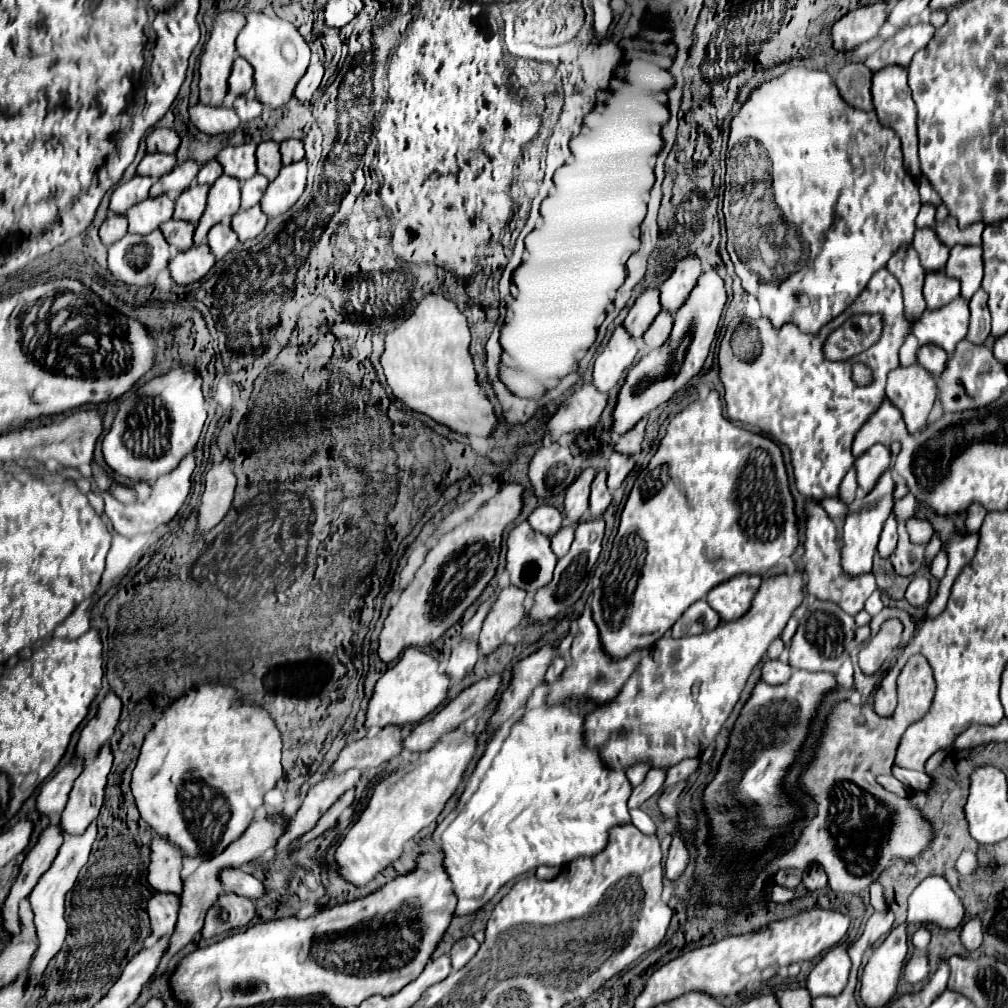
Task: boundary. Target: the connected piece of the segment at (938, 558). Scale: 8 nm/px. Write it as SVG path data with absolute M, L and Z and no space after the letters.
M941 549L929 565L930 573L933 574L935 578L939 578L939 580L941 580L941 578L943 578L945 575L947 566L947 554L944 549Z

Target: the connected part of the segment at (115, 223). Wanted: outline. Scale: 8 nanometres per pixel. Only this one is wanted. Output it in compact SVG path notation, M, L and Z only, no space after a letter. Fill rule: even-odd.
M107 214L107 220L99 228L99 236L105 246L111 246L113 242L121 240L127 234L127 218L121 214Z

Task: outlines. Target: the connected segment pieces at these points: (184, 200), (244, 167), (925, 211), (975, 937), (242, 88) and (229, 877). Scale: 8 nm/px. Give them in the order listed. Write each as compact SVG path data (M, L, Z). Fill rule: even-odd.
M193 182L175 202L175 220L187 220L187 222L199 222L199 218L205 212L205 202L207 202L207 192L209 186L201 186Z
M241 144L241 146L225 146L217 160L223 166L223 174L233 176L241 182L249 180L255 176L257 166L255 166L255 148L257 144Z
M923 204L921 212L917 216L917 228L933 226L933 222L935 222L935 206L933 204Z
M972 918L960 928L960 940L968 951L974 951L983 942L983 926L979 918Z
M235 58L233 62L233 70L229 76L229 92L235 96L241 96L245 92L249 92L253 86L253 68L245 58Z
M225 868L225 872L219 874L219 880L227 890L235 892L237 896L247 896L251 900L265 896L263 884L251 874L245 874L241 868Z

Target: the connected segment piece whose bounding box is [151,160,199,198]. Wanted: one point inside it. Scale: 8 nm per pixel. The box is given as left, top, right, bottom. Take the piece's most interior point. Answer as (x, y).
(182, 175)

